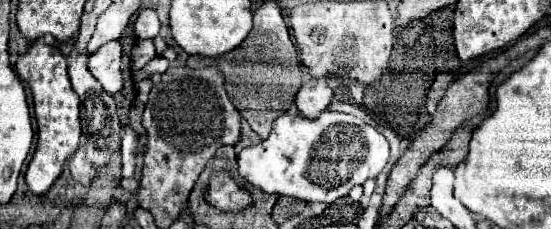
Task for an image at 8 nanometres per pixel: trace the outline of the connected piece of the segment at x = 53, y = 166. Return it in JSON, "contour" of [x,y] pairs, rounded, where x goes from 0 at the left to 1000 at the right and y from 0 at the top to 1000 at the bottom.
{"contour":[[[76,170],[62,179],[54,197],[51,231],[33,249],[29,310],[33,310],[33,336],[58,397],[62,502],[65,502],[65,537],[69,537],[69,633],[65,633],[62,686],[58,686],[54,721],[51,721],[51,747],[47,747],[44,782],[47,782],[47,808],[51,808],[51,825],[58,843],[76,852],[109,773],[120,703],[142,651],[142,607],[145,607],[145,441],[142,441],[142,415],[134,406],[134,389],[127,371],[116,240],[102,205],[80,188]]]}

